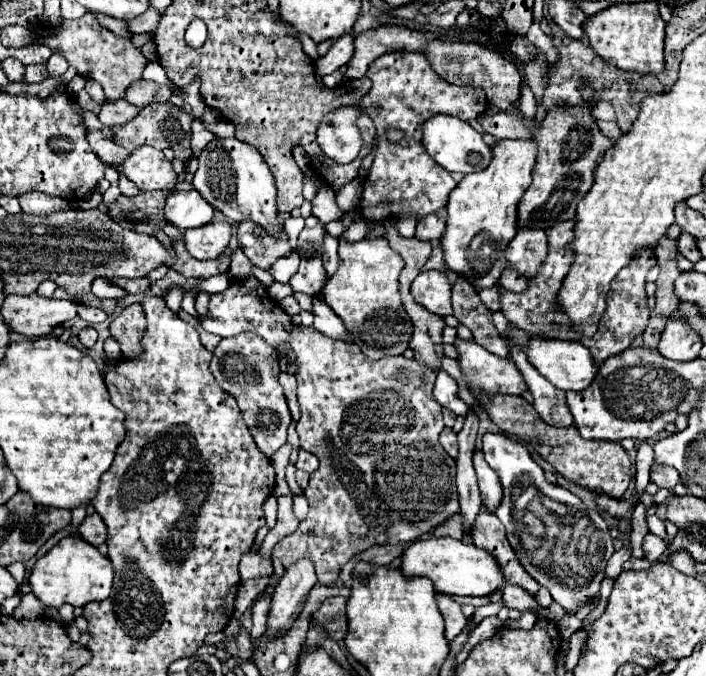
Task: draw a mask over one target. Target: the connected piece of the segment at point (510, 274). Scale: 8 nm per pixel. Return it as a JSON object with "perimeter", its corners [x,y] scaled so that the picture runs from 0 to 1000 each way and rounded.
{"perimeter":[[[715,396],[710,404],[707,417],[711,423],[727,432],[741,432],[746,426],[746,414],[741,408],[735,408],[735,402],[729,396]]]}

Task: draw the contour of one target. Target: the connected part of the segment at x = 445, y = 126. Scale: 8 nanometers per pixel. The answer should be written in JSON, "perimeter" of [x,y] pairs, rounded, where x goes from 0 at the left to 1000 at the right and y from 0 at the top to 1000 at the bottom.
{"perimeter":[[[613,172],[608,180],[602,180],[599,213],[608,225],[608,231],[622,246],[627,246],[633,254],[653,254],[653,257],[681,254],[693,246],[693,240],[698,234],[695,216],[687,213],[684,201],[664,180],[656,180],[644,172]]]}

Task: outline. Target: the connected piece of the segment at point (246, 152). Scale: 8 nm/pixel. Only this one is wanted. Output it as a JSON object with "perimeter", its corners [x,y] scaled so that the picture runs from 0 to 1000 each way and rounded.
{"perimeter":[[[302,204],[299,213],[282,231],[282,251],[273,263],[276,281],[327,328],[358,325],[375,337],[387,352],[398,349],[401,328],[392,320],[392,275],[373,231],[336,204]]]}

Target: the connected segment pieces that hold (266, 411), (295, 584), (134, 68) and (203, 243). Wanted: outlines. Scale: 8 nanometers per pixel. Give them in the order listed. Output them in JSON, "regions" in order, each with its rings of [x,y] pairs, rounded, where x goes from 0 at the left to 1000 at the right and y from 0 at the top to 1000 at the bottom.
{"regions":[[[[347,491],[341,497],[313,500],[310,512],[302,518],[299,553],[316,577],[336,589],[341,612],[353,627],[353,639],[375,675],[387,675],[404,657],[407,633],[412,627],[407,592],[395,568],[395,550],[395,521],[381,515],[364,494]]],[[[438,825],[421,828],[421,834],[412,834],[404,843],[384,891],[378,935],[370,947],[390,944],[395,935],[404,935],[412,929],[412,923],[426,908],[429,893],[446,864],[449,864],[449,849]]],[[[123,18],[115,30],[89,30],[89,38],[84,41],[67,41],[64,65],[75,77],[84,74],[109,104],[109,109],[137,118],[154,148],[177,145],[180,130],[200,118],[200,107],[208,95],[200,74],[194,74],[183,56],[169,56],[152,41],[146,41],[129,18]]],[[[296,328],[285,337],[271,337],[262,343],[265,373],[279,385],[299,385],[316,376],[327,355],[324,328]]]]}

